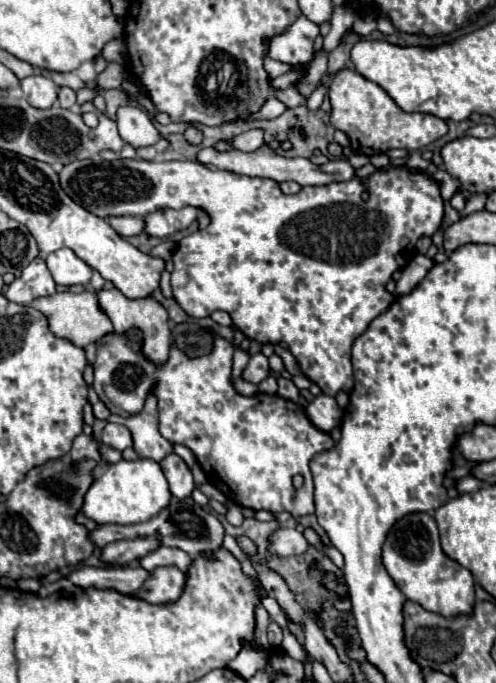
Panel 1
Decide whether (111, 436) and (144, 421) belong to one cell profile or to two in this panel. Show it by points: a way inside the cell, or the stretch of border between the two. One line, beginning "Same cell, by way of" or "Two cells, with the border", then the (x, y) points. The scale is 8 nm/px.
Two cells, with the border (118, 423), (125, 425), (130, 430), (131, 438), (133, 439), (132, 448)

